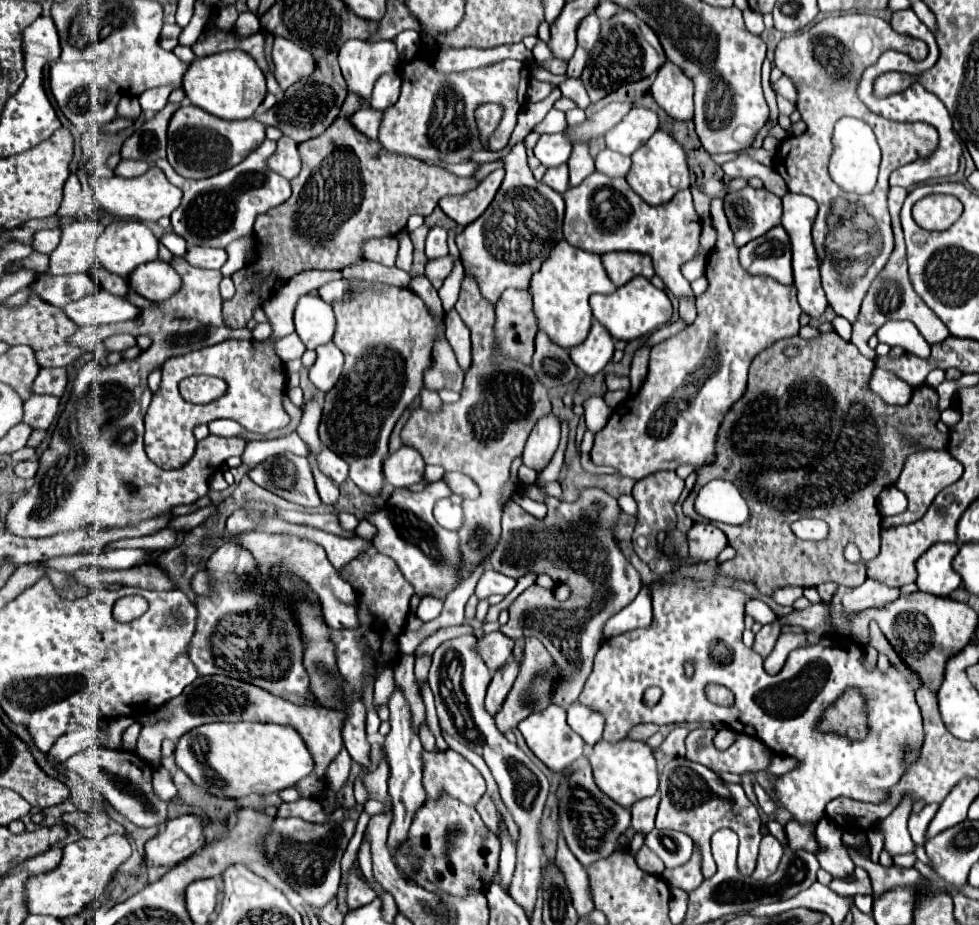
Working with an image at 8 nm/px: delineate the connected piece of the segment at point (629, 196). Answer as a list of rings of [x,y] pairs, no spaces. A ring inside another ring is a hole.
[[[602,172],[590,174],[580,186],[568,188],[564,194],[564,238],[572,246],[606,254],[612,250],[632,250],[652,258],[656,274],[664,280],[666,288],[678,298],[694,300],[690,282],[682,276],[680,268],[700,252],[702,222],[694,210],[690,190],[680,190],[670,202],[650,206],[626,182],[626,178],[610,178]]]

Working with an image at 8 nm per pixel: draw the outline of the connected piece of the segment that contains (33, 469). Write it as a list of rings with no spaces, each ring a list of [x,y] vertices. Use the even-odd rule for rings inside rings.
[[[24,460],[24,462],[16,462],[14,472],[16,472],[20,478],[34,478],[36,472],[38,472],[38,466],[40,466],[38,460]]]

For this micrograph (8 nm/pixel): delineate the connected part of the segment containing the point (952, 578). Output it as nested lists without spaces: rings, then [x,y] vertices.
[[[936,544],[920,562],[916,562],[918,568],[918,588],[924,592],[932,592],[936,596],[948,596],[952,590],[956,590],[962,582],[960,574],[956,574],[952,560],[958,554],[956,544]]]

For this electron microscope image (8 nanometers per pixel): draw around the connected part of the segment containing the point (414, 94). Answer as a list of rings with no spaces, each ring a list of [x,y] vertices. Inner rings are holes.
[[[414,58],[408,62],[400,62],[398,74],[402,78],[402,94],[394,106],[384,110],[378,142],[392,154],[402,154],[402,156],[418,158],[418,160],[434,160],[434,162],[444,162],[444,164],[466,164],[472,160],[472,154],[476,150],[502,150],[510,140],[520,108],[526,104],[526,88],[530,82],[528,66],[518,60],[502,60],[486,68],[466,70],[466,72],[446,76],[446,74],[436,72],[430,62],[422,62],[420,58]],[[488,102],[500,104],[504,108],[504,114],[502,114],[498,128],[488,138],[488,144],[484,144],[480,140],[480,130],[476,124],[476,108]]]

